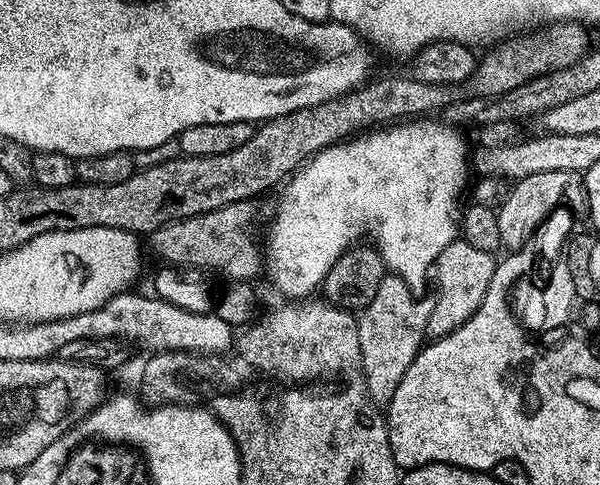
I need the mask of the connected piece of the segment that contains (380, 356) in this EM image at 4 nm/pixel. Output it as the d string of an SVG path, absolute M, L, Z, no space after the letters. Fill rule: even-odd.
M387 275L379 283L375 299L357 317L359 327L359 351L361 352L360 372L365 373L363 384L369 389L374 402L387 403L395 395L407 367L416 359L417 352L426 344L425 328L429 322L430 306L424 305L418 294L413 293L396 275Z

